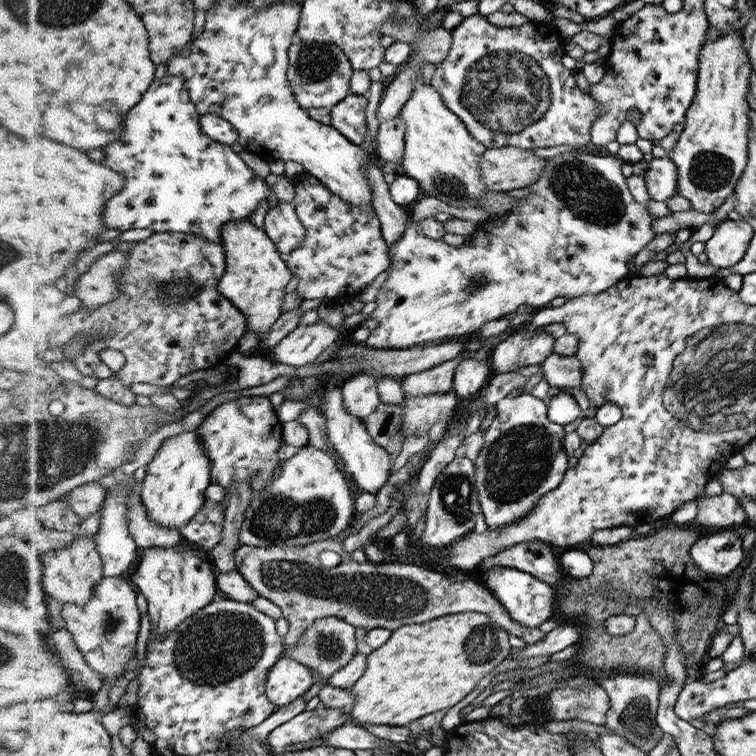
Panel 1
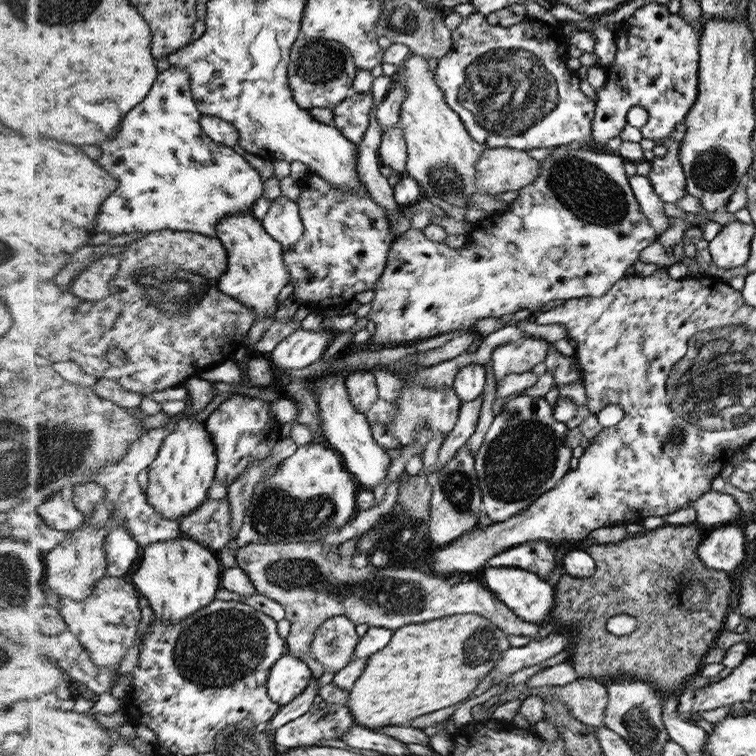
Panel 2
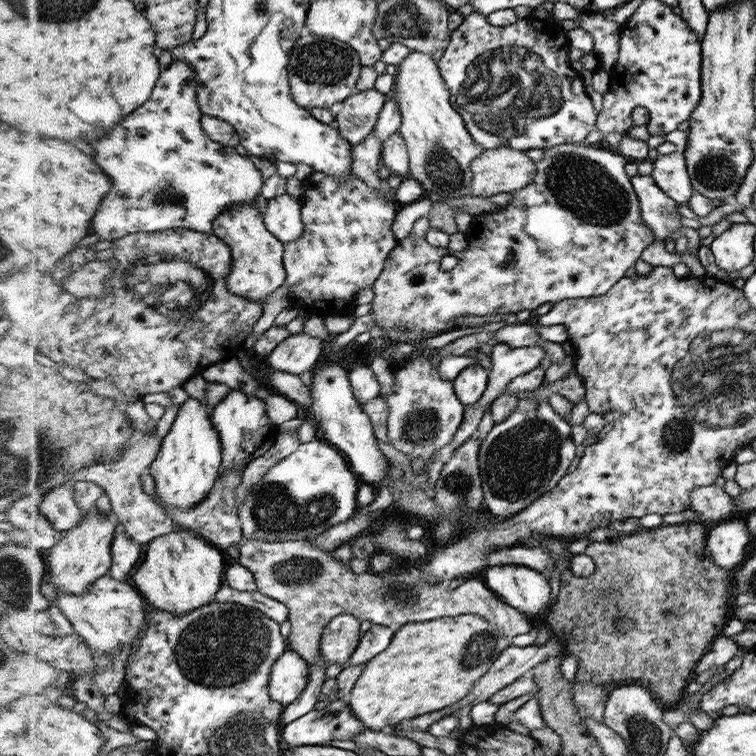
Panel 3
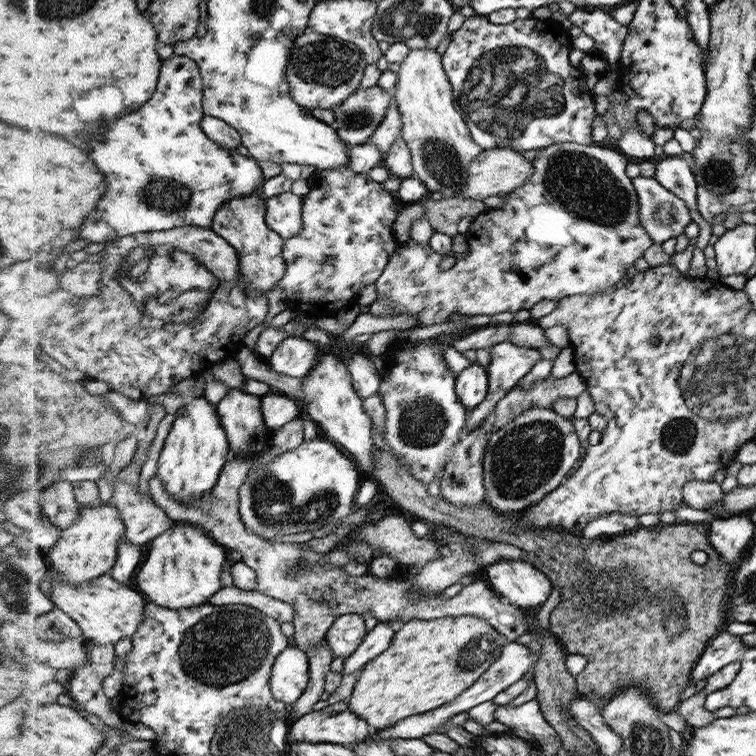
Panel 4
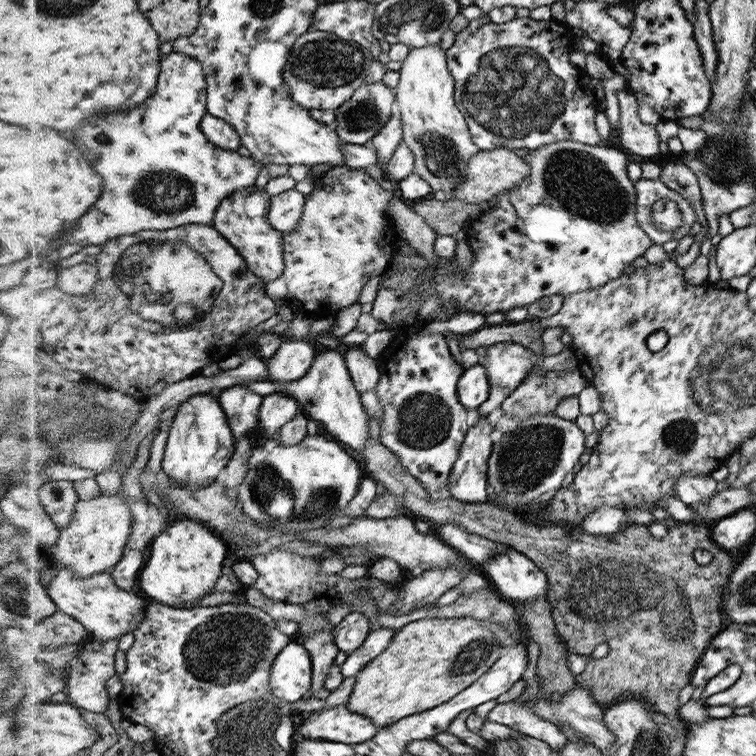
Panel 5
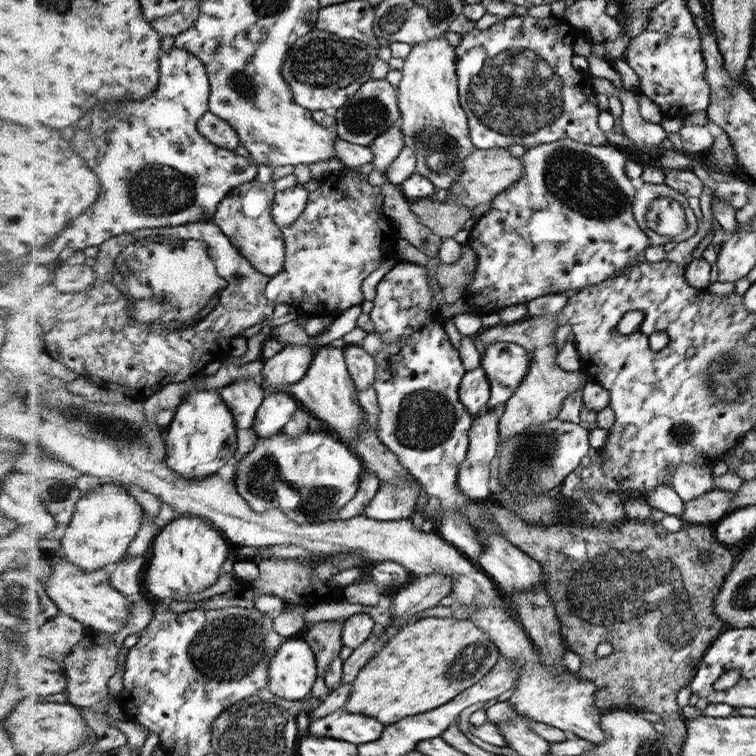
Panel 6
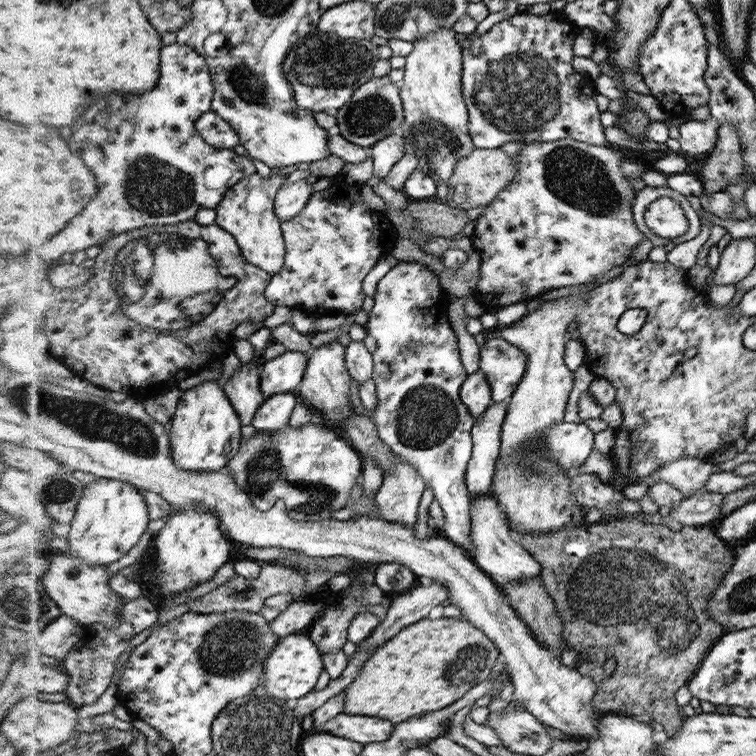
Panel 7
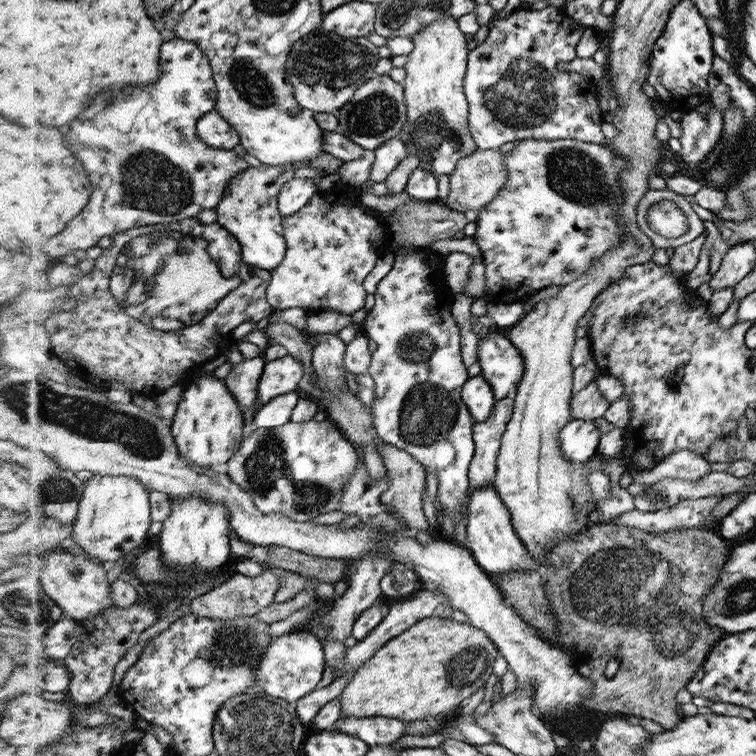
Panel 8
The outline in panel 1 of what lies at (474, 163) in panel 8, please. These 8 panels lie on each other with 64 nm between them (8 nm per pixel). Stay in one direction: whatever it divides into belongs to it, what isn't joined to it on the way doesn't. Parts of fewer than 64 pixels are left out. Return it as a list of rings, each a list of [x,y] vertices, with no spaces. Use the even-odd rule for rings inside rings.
[[[486,148],[480,166],[486,193],[508,193],[536,183],[547,166],[547,159],[538,157],[533,149]]]

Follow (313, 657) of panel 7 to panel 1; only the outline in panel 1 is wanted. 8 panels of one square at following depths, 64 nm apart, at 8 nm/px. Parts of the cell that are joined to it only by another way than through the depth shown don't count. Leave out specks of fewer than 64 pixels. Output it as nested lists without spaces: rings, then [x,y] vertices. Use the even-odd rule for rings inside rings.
[[[288,656],[278,660],[269,676],[267,693],[276,706],[282,707],[300,699],[314,684],[312,672],[307,666]]]

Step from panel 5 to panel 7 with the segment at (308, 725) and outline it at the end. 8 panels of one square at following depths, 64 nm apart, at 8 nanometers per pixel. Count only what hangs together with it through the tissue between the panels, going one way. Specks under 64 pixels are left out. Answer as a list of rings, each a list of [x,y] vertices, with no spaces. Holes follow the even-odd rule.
[[[340,713],[325,722],[325,727],[315,727],[315,732],[348,737],[360,744],[377,743],[386,740],[395,727],[394,722],[380,720],[374,716],[356,716]]]

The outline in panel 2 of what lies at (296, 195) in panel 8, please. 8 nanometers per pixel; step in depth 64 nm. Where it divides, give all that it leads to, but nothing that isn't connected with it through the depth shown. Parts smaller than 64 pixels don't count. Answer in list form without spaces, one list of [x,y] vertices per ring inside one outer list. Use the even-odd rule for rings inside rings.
[[[278,197],[273,201],[270,212],[266,215],[263,224],[283,245],[283,250],[288,251],[295,246],[304,236],[306,230],[303,219],[299,213],[299,205],[285,197]]]

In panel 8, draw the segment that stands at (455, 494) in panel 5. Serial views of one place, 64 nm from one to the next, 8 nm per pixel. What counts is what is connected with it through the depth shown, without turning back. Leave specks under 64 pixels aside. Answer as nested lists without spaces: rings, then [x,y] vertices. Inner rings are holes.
[[[518,386],[512,390],[506,399],[496,401],[496,406],[490,412],[490,418],[486,422],[476,423],[474,427],[475,456],[470,466],[470,483],[472,490],[490,485],[498,469],[499,450],[502,446],[503,432],[511,422],[512,414],[515,412],[516,392]]]

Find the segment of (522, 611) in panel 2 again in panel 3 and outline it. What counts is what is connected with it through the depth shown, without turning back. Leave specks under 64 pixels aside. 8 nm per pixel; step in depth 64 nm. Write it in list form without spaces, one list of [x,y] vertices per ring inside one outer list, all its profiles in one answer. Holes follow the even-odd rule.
[[[505,564],[485,567],[484,583],[488,585],[508,606],[512,606],[535,621],[546,612],[550,602],[549,578],[536,569]]]

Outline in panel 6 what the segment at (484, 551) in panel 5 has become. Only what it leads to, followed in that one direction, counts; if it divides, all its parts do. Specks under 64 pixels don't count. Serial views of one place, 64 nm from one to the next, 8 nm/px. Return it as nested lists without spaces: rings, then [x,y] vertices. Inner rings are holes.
[[[398,261],[380,280],[376,290],[374,306],[369,315],[375,331],[383,340],[382,350],[374,356],[377,375],[373,388],[380,408],[377,438],[396,454],[400,465],[420,482],[428,496],[435,495],[443,500],[445,513],[441,519],[439,536],[476,563],[485,548],[463,512],[463,506],[470,500],[460,492],[457,484],[460,464],[468,458],[470,431],[474,423],[474,416],[468,413],[466,406],[459,400],[459,384],[467,370],[462,366],[459,350],[454,349],[444,331],[445,320],[438,313],[428,311],[432,291],[424,265]]]

